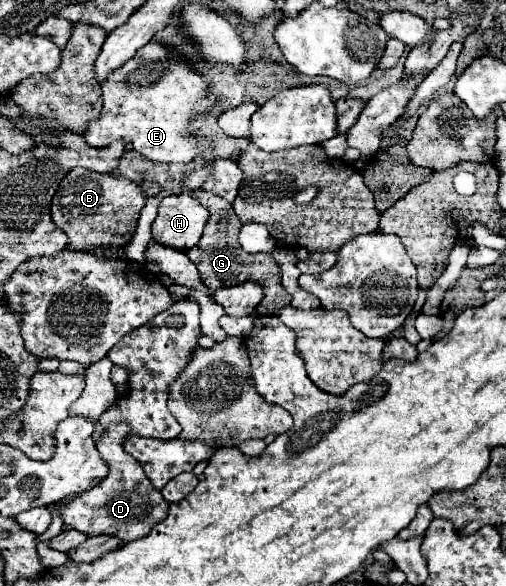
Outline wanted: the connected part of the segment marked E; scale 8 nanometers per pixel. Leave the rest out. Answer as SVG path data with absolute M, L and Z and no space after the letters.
M150 41L142 49L138 49L136 55L118 69L118 79L106 79L102 83L102 91L104 91L104 107L100 119L90 121L82 133L90 147L108 147L110 143L122 139L124 143L130 143L134 151L138 151L140 155L144 155L154 163L190 163L196 155L202 155L206 147L214 145L210 139L192 135L192 125L196 113L210 109L216 103L216 99L210 99L202 75L192 71L190 63L184 63L180 55L172 53L168 47L156 41Z

